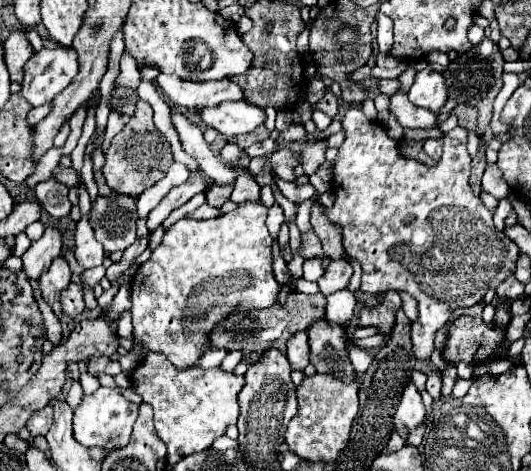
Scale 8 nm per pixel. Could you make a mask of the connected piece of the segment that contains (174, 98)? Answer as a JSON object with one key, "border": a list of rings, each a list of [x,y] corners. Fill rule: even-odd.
{"border":[[[158,74],[156,84],[162,88],[164,96],[170,98],[174,106],[182,108],[206,108],[218,106],[226,100],[242,100],[242,88],[232,80],[216,82],[186,82],[178,76]]]}

